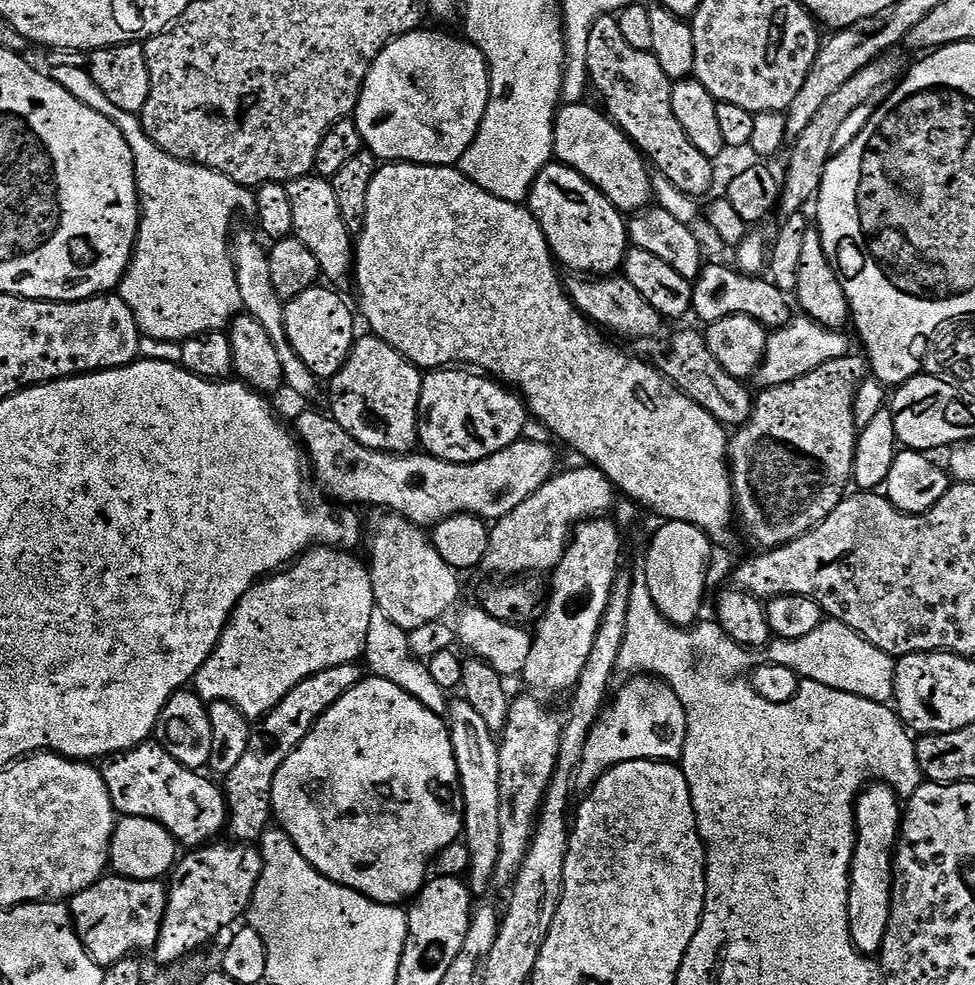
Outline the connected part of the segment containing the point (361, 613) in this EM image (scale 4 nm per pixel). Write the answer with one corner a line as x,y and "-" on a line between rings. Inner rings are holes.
336,546
313,547
311,550
305,551
291,566
285,567
283,570
277,571
275,574
269,575
267,578
261,579
259,582
253,584
251,590
238,601
236,609
232,611
232,616
224,628
224,633
220,635
220,641
216,643
216,649
208,655
204,665
196,671
194,691
206,702
229,700
235,708
242,710
244,716
249,718
255,718
255,716
257,716
257,718
263,718
268,715
273,708
276,708
278,704
282,702
282,698
286,698
286,694
290,694
304,679
308,679
312,675
316,675
327,668
338,667
339,664
350,664
359,661
364,655
366,634
370,630
370,614
374,614
374,610
378,605
376,595
374,594
372,574
369,565
365,563
365,561
363,564
362,561
355,560
348,552
351,551
341,550

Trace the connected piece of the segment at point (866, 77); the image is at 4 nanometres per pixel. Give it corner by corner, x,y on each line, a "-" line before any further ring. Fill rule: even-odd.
877,58
872,64
866,65
864,69
858,70
848,82
841,87
814,114
813,120
802,130
802,134
795,137
794,148
788,160
786,176
782,178
781,194
778,201
778,212
781,212
783,219
788,219
794,214
805,209
807,202
815,199
820,191
824,171
828,161
834,155
837,147
836,135
844,128
844,123
891,78
892,75
903,73
906,64
902,61
888,60
889,58

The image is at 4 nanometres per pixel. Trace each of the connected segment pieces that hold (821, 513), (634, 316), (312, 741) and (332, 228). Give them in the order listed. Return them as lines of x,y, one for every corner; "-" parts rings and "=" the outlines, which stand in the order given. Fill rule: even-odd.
849,354
823,363
794,382
761,389
753,401
747,424
741,425
737,431
740,433
731,437
730,475
734,504
739,519
740,516
744,519
753,538
765,544
765,549
779,548
781,544
790,544
806,535
844,500
853,479
858,435
854,399
867,370
867,359
863,355
=
572,274
564,280
564,288
576,309
609,333
617,332
618,335
629,336
632,340
652,340
666,324
665,317
654,310
654,306
650,306
650,302
646,302
646,298
642,298
642,294
634,290
634,286
630,286
623,274
599,278
=
376,674
357,681
348,692
342,694
319,718
304,740
286,758
273,778
272,809
279,827
298,846
298,850
323,876
328,876
347,888
353,888
363,896
368,896
380,904
399,905
400,900
407,901
415,897
429,879
428,863
432,856
443,848
451,846
461,839
464,830
464,795
460,788
460,770
454,756
454,746
448,733
445,717
438,712
431,712
416,696
411,696
394,682
385,680
=
309,174
307,176
299,176
296,180
287,181
286,187
288,189
290,198
291,213
293,214
293,228
291,235
296,236
302,242
302,246
306,246
306,250
310,250
310,254
314,254
314,258
318,258
318,266
320,267
321,277
323,277
323,279
327,281
329,285
340,286
336,284
344,284
347,282
347,280
349,283
350,277
354,272
354,236
353,233
352,236
350,233
348,233
348,228
350,228
349,221
344,220
342,218
342,210
338,210
338,194
336,193
333,181
323,176

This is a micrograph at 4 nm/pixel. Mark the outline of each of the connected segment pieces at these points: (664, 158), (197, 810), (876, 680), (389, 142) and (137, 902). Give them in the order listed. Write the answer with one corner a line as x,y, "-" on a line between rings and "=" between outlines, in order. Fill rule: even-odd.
612,14
599,16
594,22
590,30
590,42
586,46
586,54
588,55
588,79
591,87
596,87
601,100
599,103
608,119
631,138
632,143
646,157
647,163
678,190
682,190
684,194
693,198
706,195
712,188
712,179
716,176
715,170
712,169
713,157
702,154
702,150
698,150
698,146
694,146
694,142
686,138
686,130
682,130
678,118
674,118
672,105
674,81
668,77
666,70
662,70
662,66
658,66
658,58
654,58
651,52
634,50
634,46
630,46
630,42
622,38
620,21
=
145,742
126,752
114,752
99,765
99,769
106,782
106,790
110,790
112,804
121,817
137,816
158,822
174,837
177,845
184,847
185,844
185,849
195,850
207,845
213,838
219,837
216,835
220,831
225,831
228,806
221,785
216,785
215,779
207,780
197,769
182,766
182,762
174,759
161,744
=
825,619
814,630
797,640
773,639
767,645
767,659
794,670
805,681
821,684
846,694
858,694
879,704
888,704
896,690
896,665
878,646
871,644
840,620
=
417,30
408,32
405,36
399,36
391,40
386,47
378,54
378,58
372,61
372,69
368,71
368,77
364,80
364,89
360,92
360,101
354,113
354,119
363,147
368,148
380,159
380,162
411,162
413,164
439,164
441,166
459,165
460,159
466,154
466,150
472,145
472,139
480,129
482,118
486,114
486,106
490,98
490,78
488,77
488,64
484,61
476,45
467,38
459,40
448,32
424,32
=
108,874
71,897
72,926
95,964
117,964
139,948
155,949
167,905
168,889
160,880
131,880

